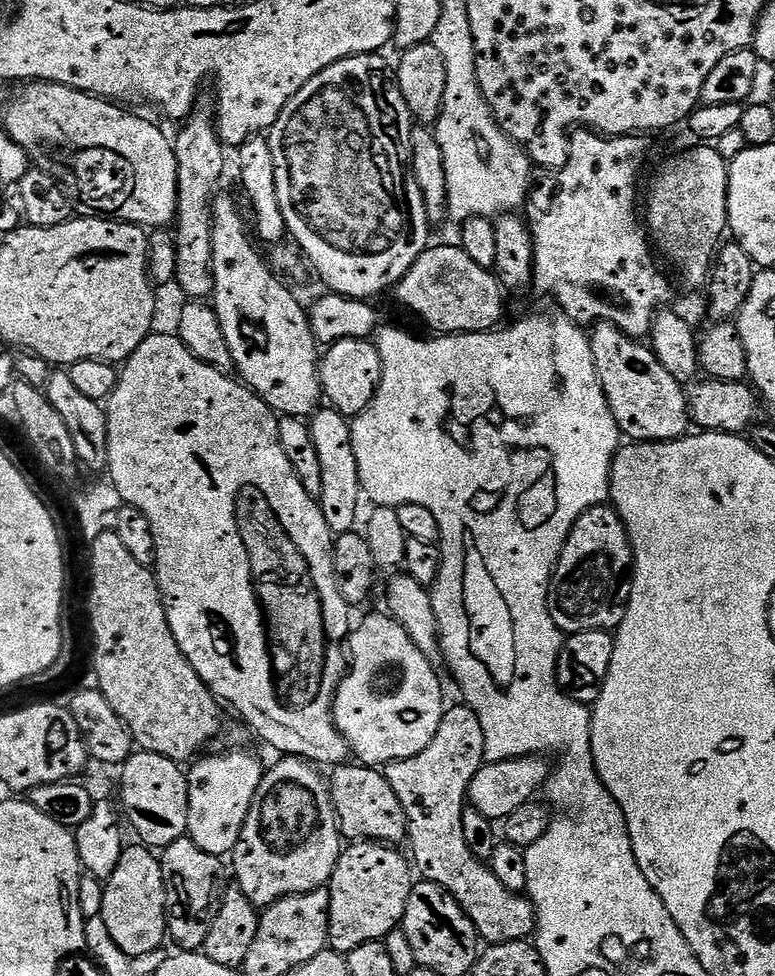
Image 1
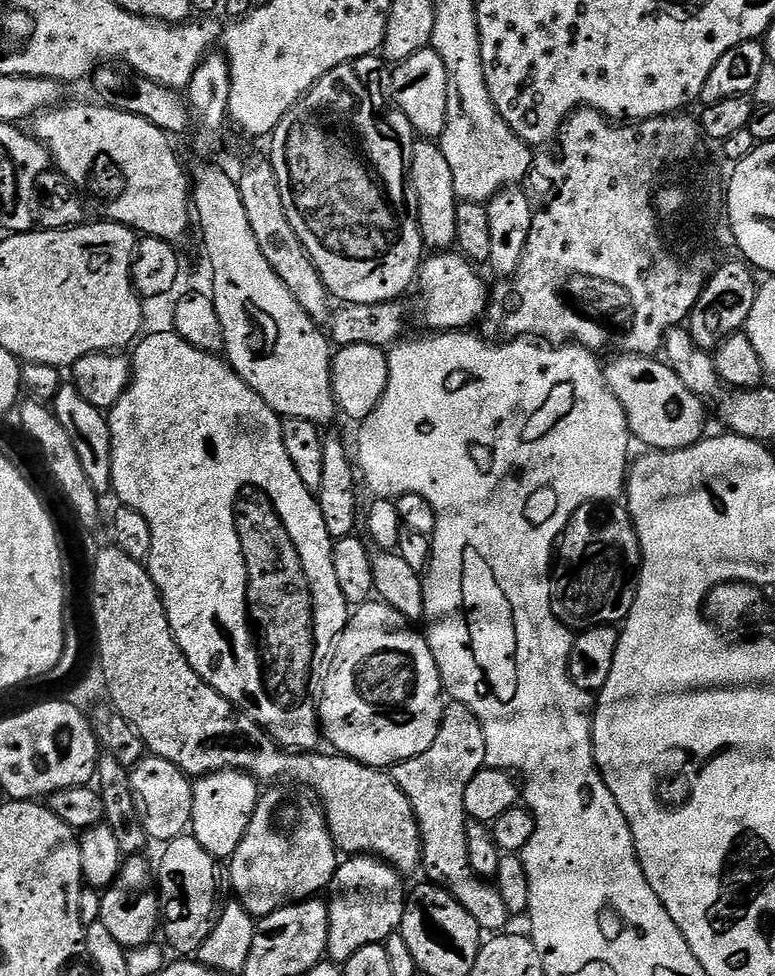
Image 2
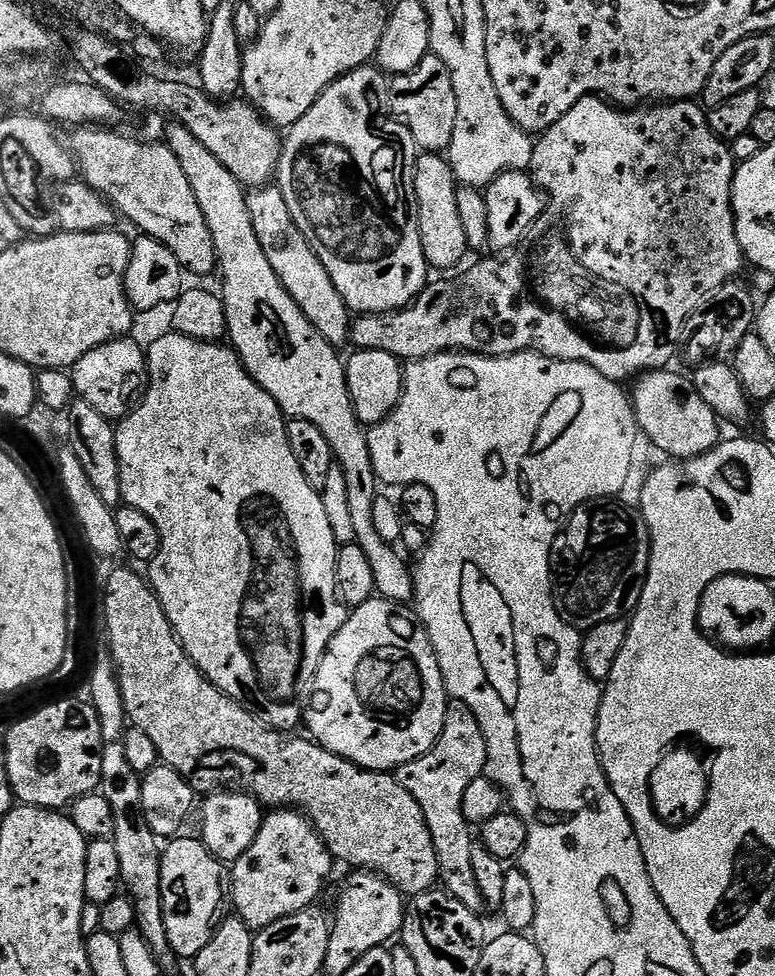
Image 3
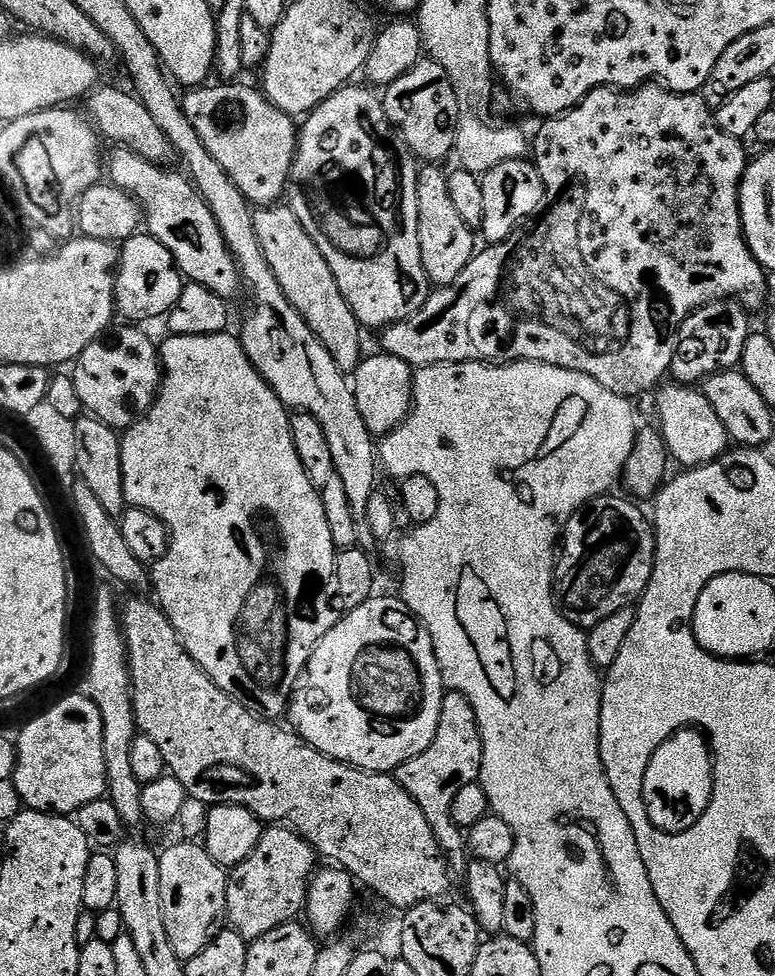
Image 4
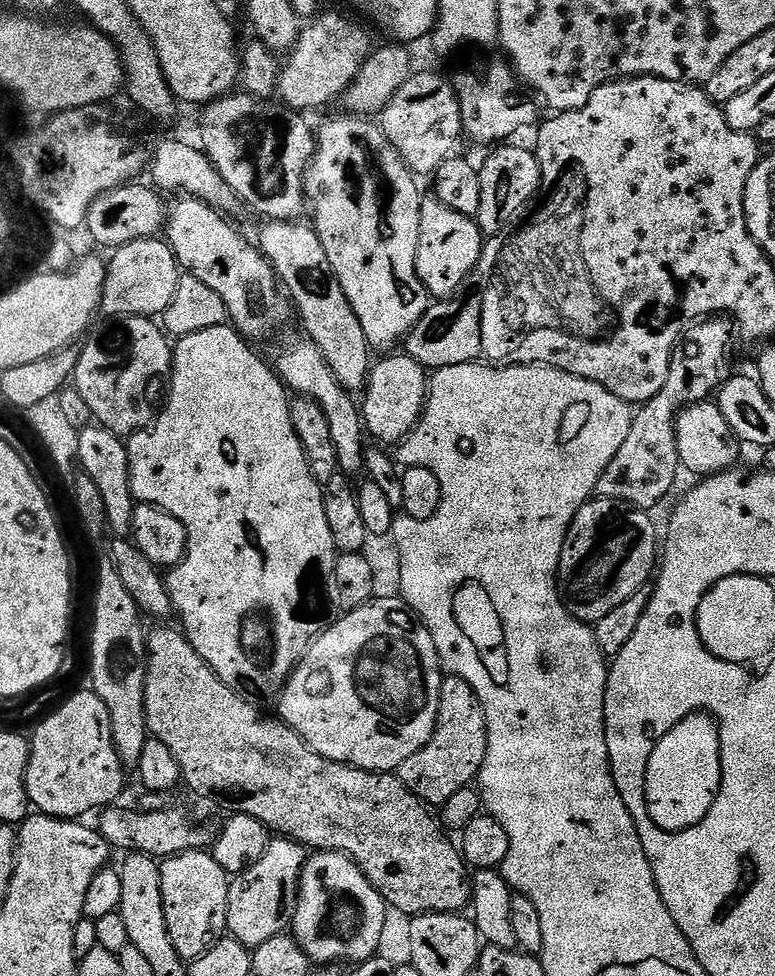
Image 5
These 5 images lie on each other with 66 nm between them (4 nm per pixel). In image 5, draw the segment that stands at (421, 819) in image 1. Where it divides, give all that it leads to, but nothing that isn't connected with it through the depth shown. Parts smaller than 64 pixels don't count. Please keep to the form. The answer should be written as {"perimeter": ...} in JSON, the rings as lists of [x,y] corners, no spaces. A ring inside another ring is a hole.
{"perimeter":[[[445,675],[440,682],[434,734],[430,742],[418,750],[418,754],[410,754],[410,758],[402,762],[398,775],[401,782],[425,805],[442,806],[453,794],[458,794],[458,790],[469,787],[479,777],[487,745],[486,718],[478,702],[478,694],[474,694],[470,682]]]}

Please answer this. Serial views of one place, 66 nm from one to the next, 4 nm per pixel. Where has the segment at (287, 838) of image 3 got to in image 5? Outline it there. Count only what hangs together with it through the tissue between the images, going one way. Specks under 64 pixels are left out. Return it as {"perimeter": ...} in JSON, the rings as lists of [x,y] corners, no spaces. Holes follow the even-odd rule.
{"perimeter":[[[287,838],[269,839],[266,854],[254,862],[246,871],[239,873],[229,883],[230,898],[228,899],[227,935],[237,940],[243,948],[254,950],[262,946],[262,942],[270,942],[270,938],[283,936],[289,931],[292,915],[296,913],[296,899],[300,889],[300,875],[304,869],[306,849],[303,844]]]}

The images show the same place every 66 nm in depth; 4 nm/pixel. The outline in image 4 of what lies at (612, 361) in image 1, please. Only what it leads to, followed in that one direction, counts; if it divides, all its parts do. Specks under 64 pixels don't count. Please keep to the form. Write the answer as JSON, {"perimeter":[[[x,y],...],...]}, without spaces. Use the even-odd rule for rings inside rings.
{"perimeter":[[[668,382],[655,393],[656,412],[660,415],[658,431],[662,434],[668,455],[685,469],[700,468],[723,456],[730,448],[730,437],[722,418],[714,414],[714,406],[705,398],[703,391]],[[668,384],[668,385],[667,385]],[[657,395],[657,396],[656,396]]]}

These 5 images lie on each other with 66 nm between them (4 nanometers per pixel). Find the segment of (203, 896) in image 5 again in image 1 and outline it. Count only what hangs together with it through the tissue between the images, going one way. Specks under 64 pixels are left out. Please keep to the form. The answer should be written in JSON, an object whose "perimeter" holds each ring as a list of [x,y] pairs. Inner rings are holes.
{"perimeter":[[[185,838],[163,849],[160,865],[166,882],[168,936],[176,939],[175,947],[185,952],[203,949],[206,934],[210,934],[210,926],[214,926],[214,918],[218,918],[219,902],[226,891],[225,861],[214,854],[206,854],[206,850],[198,850],[192,840]]]}

